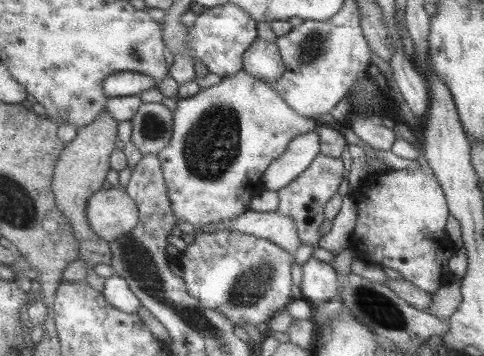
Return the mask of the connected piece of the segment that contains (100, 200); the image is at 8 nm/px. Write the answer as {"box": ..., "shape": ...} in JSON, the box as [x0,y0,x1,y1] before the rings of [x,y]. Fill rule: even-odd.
{"box":[85,187,139,243],"shape":[[[122,187],[100,189],[86,201],[85,218],[90,229],[108,243],[124,237],[136,224],[139,213]]]}

